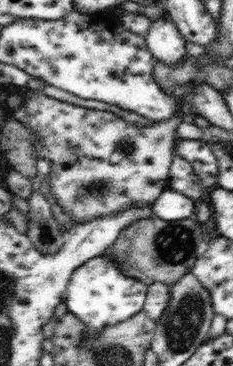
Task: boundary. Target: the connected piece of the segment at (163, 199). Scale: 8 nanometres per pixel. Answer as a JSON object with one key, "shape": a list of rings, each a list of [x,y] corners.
{"shape":[[[166,188],[151,203],[153,216],[162,220],[182,220],[195,217],[196,200],[180,194],[172,188]]]}

